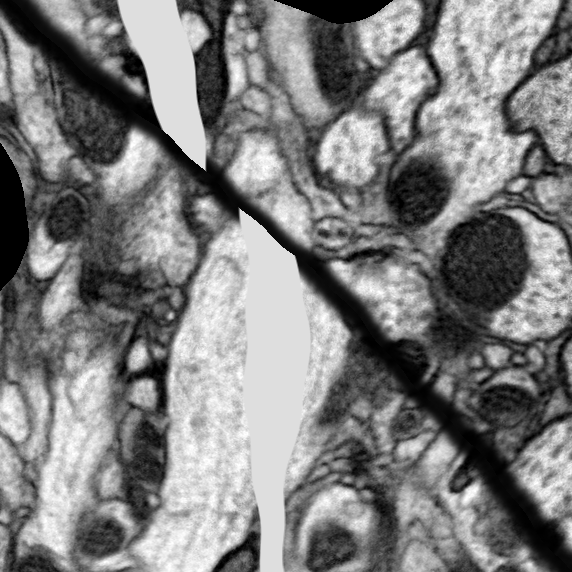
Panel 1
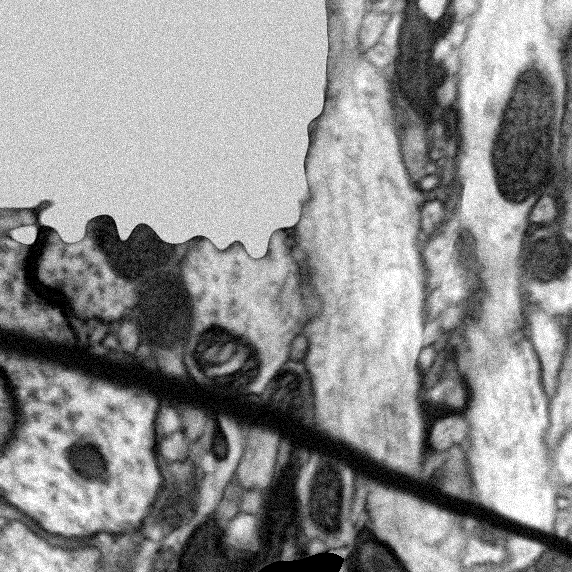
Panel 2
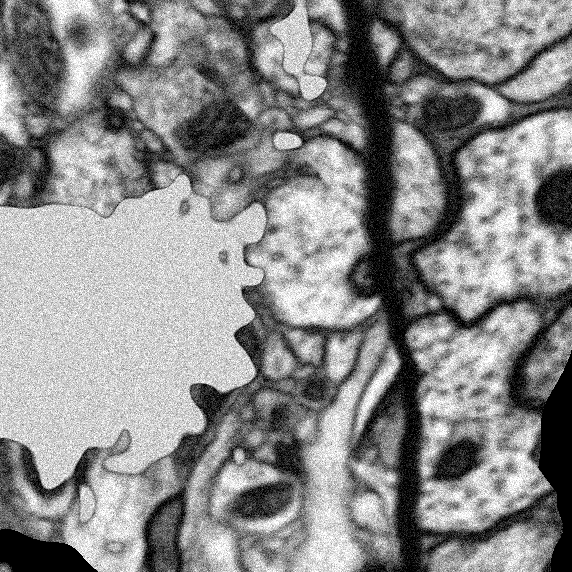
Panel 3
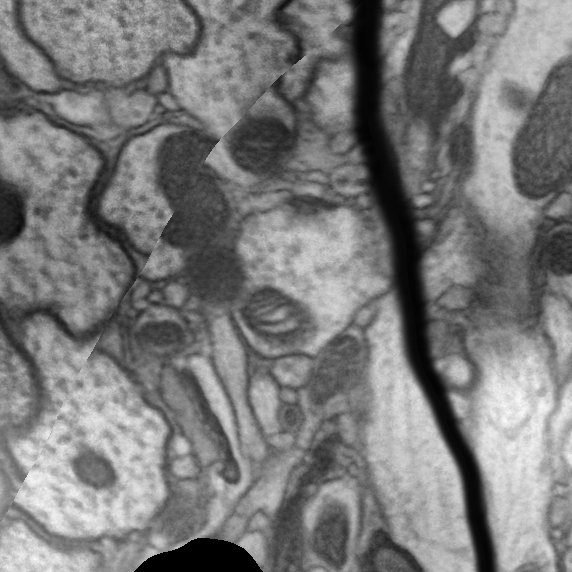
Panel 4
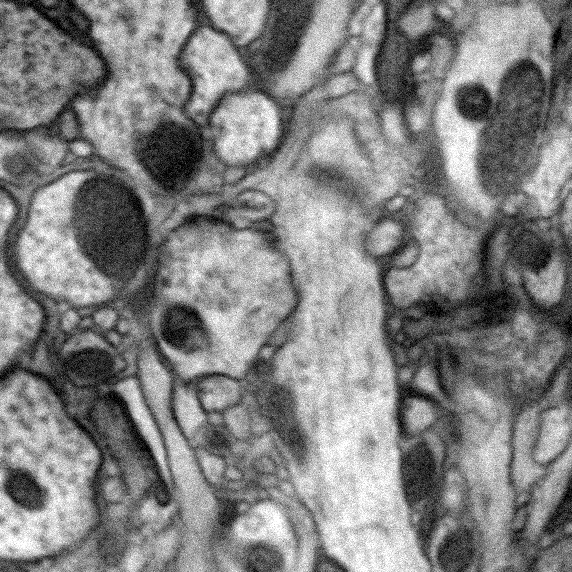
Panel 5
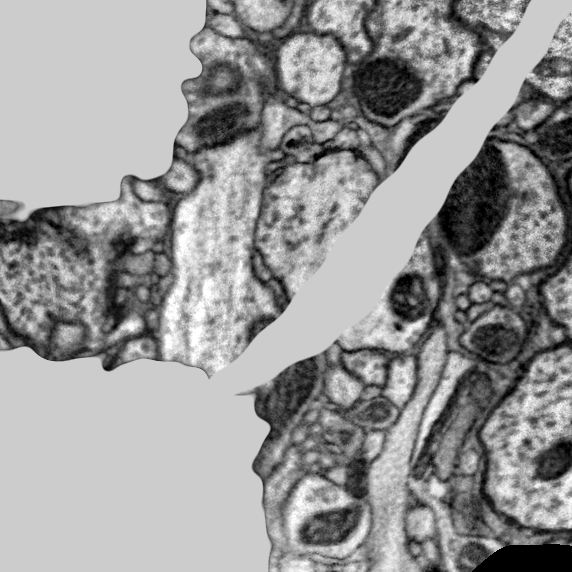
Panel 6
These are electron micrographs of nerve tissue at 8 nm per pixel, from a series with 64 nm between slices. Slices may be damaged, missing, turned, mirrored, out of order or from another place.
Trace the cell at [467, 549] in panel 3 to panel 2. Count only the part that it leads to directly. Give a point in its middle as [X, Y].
[23, 569]

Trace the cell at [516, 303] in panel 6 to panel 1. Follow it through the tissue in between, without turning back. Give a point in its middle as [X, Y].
[535, 357]

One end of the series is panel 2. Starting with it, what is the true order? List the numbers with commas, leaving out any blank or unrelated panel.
2, 4, 1, 5, 6, 3

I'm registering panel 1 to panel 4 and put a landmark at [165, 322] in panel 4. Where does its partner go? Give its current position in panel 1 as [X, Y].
[505, 385]

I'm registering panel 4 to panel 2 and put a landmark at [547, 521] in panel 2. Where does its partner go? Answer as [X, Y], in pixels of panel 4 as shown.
[544, 506]

